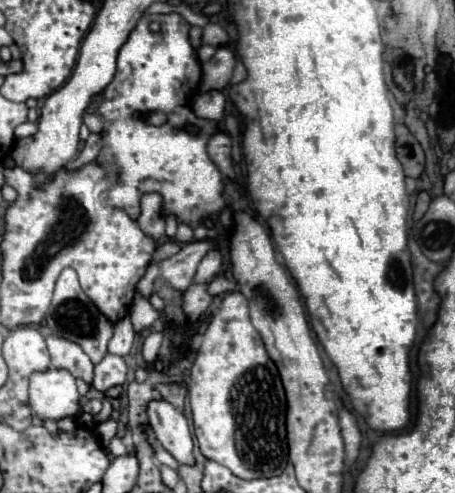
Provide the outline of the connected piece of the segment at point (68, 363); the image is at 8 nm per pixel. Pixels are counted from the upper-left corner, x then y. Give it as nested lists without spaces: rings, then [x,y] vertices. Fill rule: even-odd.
[[[52,334],[52,336],[46,336],[46,344],[50,350],[54,368],[66,368],[74,378],[82,378],[88,386],[92,384],[94,366],[76,342],[70,342],[66,338],[58,338]]]

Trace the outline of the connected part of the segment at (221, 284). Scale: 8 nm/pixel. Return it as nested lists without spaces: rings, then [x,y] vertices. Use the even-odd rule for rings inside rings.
[[[216,276],[216,278],[210,282],[208,292],[210,292],[212,296],[216,296],[216,294],[222,294],[222,292],[230,292],[230,290],[234,290],[234,288],[236,288],[236,282],[234,282],[234,280],[228,280],[228,278],[224,278],[224,276]]]

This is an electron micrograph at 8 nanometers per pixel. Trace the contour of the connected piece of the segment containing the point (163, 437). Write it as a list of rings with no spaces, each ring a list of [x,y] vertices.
[[[152,400],[146,412],[148,412],[148,424],[158,442],[180,464],[194,464],[192,436],[188,430],[186,416],[166,400]]]

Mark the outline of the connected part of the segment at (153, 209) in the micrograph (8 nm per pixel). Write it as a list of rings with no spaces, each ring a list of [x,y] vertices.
[[[144,194],[140,198],[140,216],[138,216],[138,226],[150,234],[152,238],[162,238],[164,232],[164,216],[162,216],[162,196],[160,194]]]

